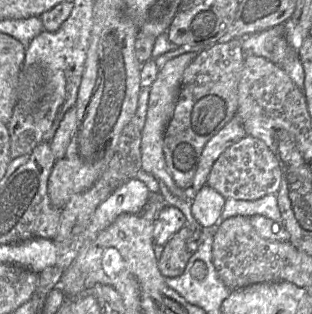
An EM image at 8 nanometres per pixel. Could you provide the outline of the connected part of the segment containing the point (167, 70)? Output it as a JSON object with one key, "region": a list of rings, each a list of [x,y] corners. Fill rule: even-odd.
{"region":[[[201,52],[185,53],[177,56],[166,62],[166,64],[159,70],[156,80],[150,87],[146,122],[141,131],[141,169],[155,177],[158,181],[163,182],[172,194],[187,199],[191,199],[191,196],[189,196],[190,191],[183,191],[179,188],[169,173],[163,152],[163,143],[165,131],[173,116],[179,97],[183,72],[199,53]]]}

